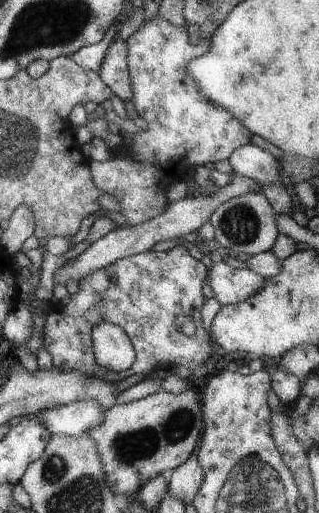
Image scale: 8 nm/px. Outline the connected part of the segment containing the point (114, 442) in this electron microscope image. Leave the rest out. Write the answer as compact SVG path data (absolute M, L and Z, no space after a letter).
M189 386L181 393L170 394L157 391L144 398L126 404L113 404L103 413L103 421L87 431L81 431L81 437L89 437L95 443L99 461L105 471L105 481L113 494L133 496L142 486L159 475L162 471L171 471L181 465L197 448L203 427L201 401L197 401L195 393Z

